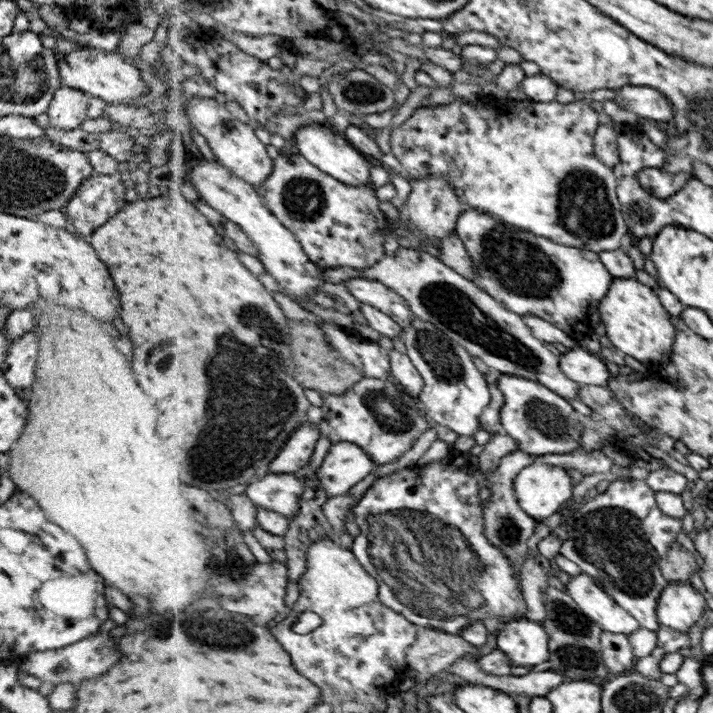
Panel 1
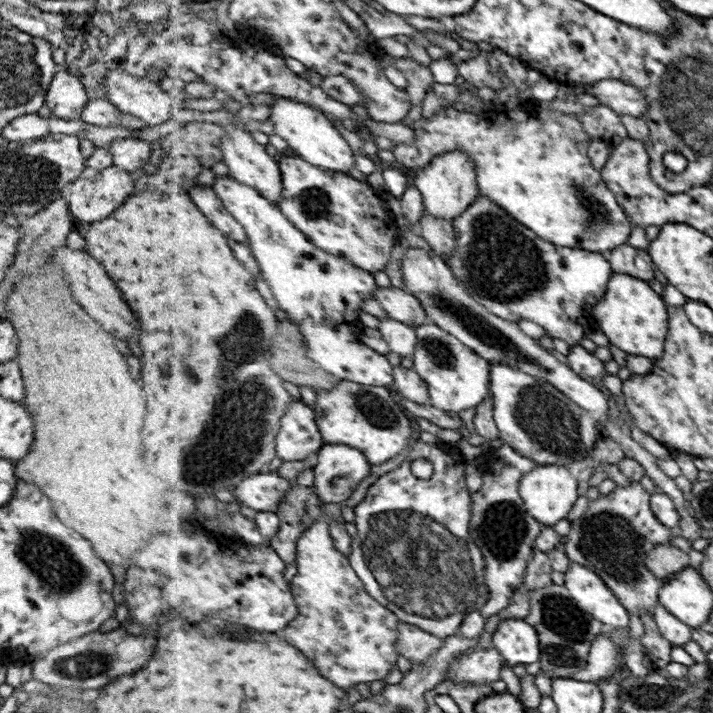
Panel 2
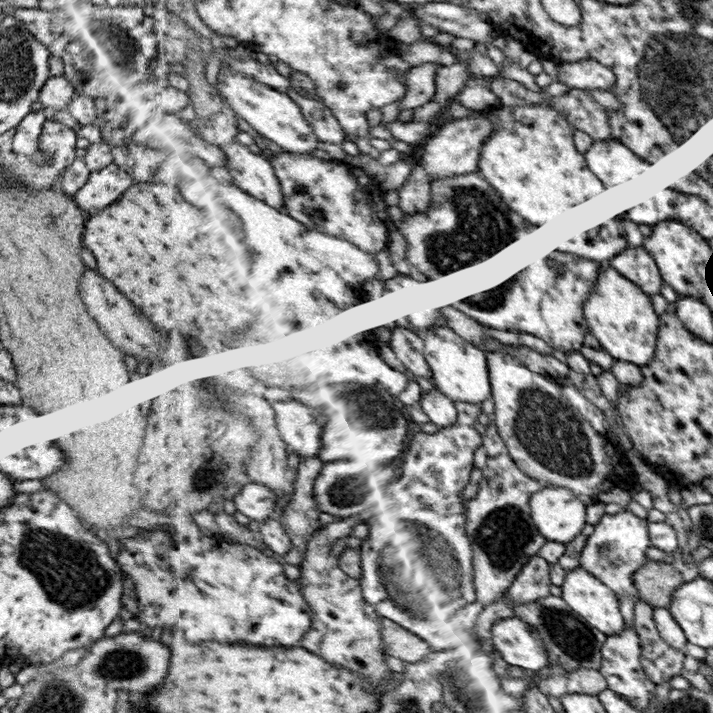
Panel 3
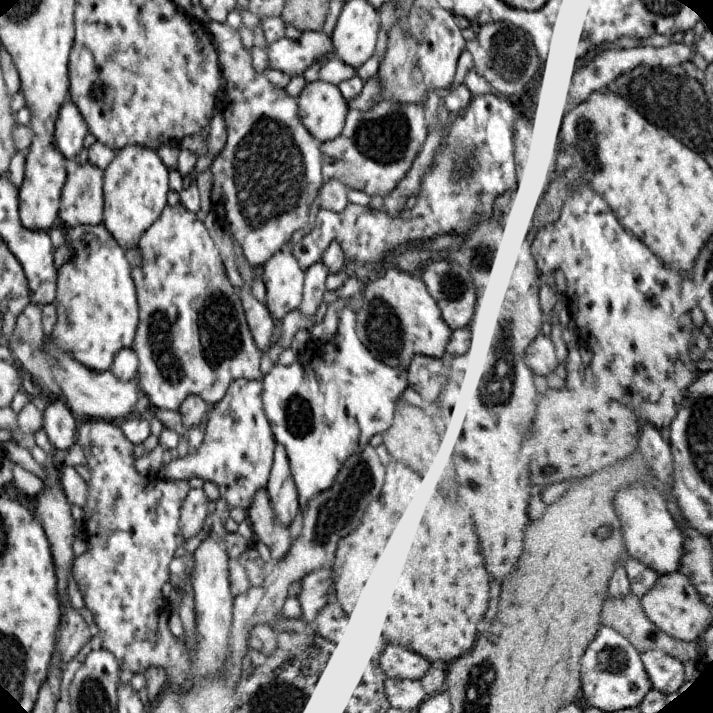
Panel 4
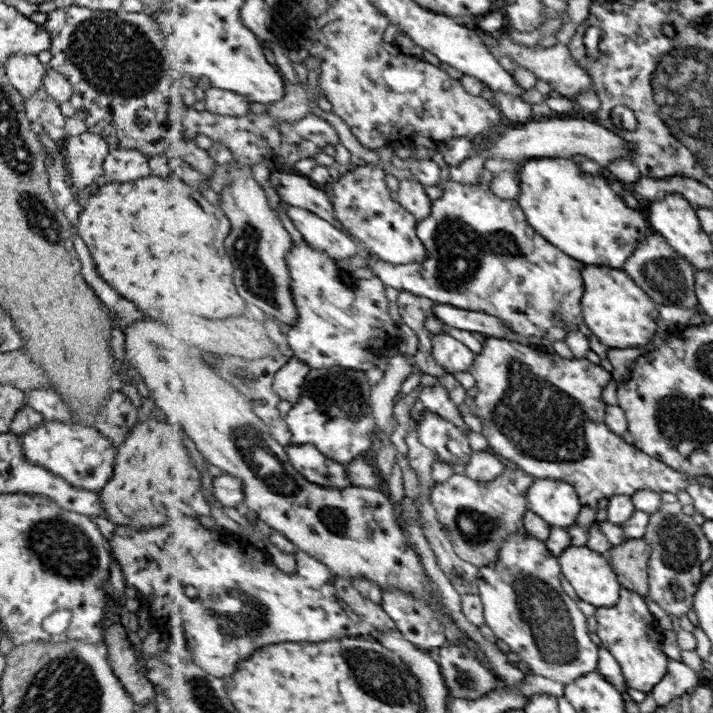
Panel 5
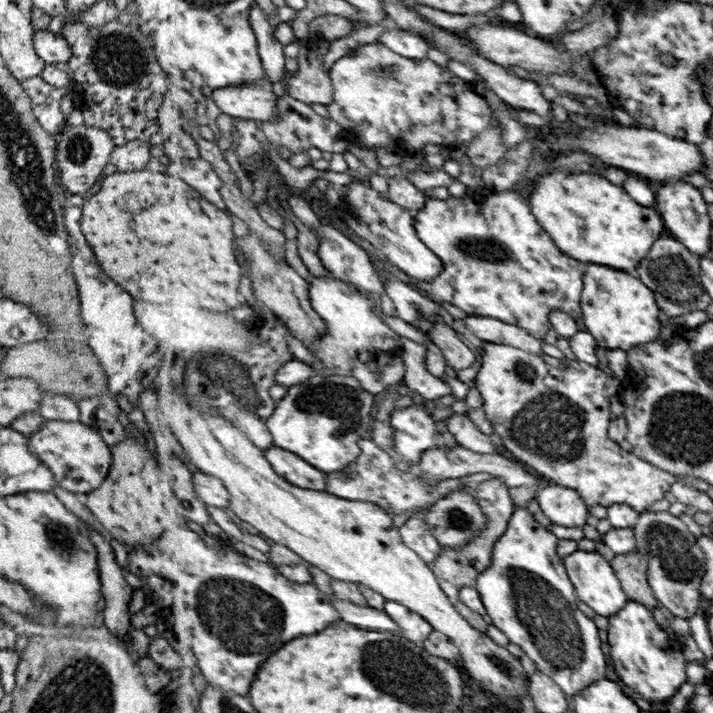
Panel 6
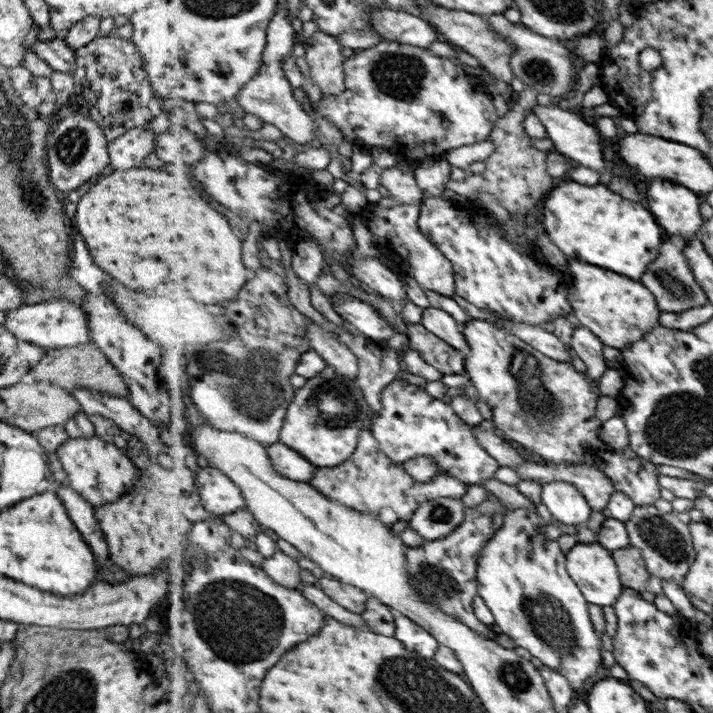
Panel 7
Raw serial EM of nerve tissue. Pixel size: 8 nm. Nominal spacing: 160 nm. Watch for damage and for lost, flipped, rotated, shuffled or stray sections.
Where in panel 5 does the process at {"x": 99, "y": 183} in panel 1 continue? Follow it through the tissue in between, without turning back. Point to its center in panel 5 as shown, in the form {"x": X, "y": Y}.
{"x": 120, "y": 165}

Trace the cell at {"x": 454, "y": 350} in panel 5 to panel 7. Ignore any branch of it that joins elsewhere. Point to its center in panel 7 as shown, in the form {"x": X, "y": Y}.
{"x": 443, "y": 324}

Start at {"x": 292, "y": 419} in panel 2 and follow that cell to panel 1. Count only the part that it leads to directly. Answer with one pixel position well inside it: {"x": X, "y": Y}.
{"x": 297, "y": 455}

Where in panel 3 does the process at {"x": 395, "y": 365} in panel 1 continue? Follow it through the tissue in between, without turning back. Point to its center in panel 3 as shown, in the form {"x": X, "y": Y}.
{"x": 443, "y": 413}

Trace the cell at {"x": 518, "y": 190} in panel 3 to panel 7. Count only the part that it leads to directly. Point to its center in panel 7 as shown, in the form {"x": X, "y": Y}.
{"x": 593, "y": 224}

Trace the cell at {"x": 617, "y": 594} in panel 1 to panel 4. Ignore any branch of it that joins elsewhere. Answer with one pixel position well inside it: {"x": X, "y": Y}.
{"x": 288, "y": 55}

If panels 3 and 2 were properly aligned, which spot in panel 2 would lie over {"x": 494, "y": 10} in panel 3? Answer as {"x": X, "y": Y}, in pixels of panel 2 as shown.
{"x": 502, "y": 26}

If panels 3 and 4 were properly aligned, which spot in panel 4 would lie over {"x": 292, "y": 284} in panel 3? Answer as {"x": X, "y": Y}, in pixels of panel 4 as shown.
{"x": 344, "y": 429}

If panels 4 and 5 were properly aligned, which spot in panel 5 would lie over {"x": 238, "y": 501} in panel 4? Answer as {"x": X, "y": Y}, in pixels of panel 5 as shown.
{"x": 321, "y": 177}

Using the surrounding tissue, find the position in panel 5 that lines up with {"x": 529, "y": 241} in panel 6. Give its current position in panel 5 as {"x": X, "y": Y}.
{"x": 527, "y": 240}

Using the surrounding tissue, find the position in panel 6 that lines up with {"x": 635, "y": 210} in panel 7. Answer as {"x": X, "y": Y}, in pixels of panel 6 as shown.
{"x": 644, "y": 208}

